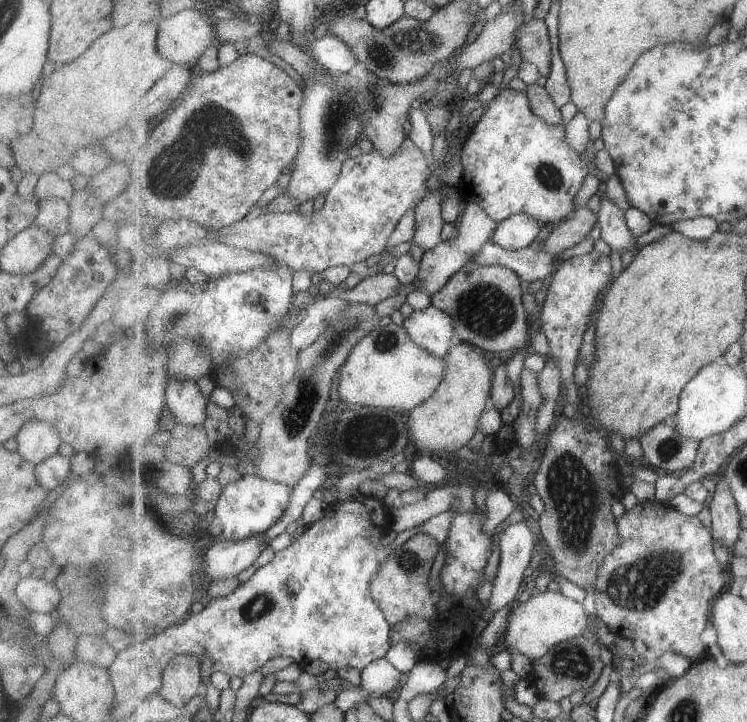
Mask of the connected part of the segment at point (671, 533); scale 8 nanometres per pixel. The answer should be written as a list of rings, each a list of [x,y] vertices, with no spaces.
[[[656,500],[640,501],[635,508],[627,510],[617,520],[617,526],[620,527],[621,546],[617,546],[613,550],[613,554],[609,554],[605,558],[604,565],[601,566],[597,575],[597,586],[595,586],[596,610],[597,616],[601,620],[600,624],[607,626],[612,634],[632,640],[642,640],[649,649],[657,653],[657,657],[660,657],[663,653],[673,652],[698,662],[701,660],[701,656],[705,654],[705,650],[707,650],[707,644],[703,644],[703,640],[701,640],[701,632],[707,628],[707,624],[711,621],[714,601],[721,595],[721,590],[727,584],[727,571],[725,572],[725,568],[721,568],[719,560],[715,556],[715,548],[713,548],[715,540],[713,540],[714,536],[711,536],[712,532],[709,532],[708,528],[703,526],[703,522],[697,516],[683,514],[683,512],[679,512],[677,508],[673,508],[668,503]]]

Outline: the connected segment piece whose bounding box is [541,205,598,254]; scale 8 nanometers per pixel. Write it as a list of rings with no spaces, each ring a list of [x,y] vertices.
[[[587,205],[581,206],[565,222],[554,227],[549,238],[541,244],[541,248],[549,254],[559,254],[565,249],[573,248],[583,240],[589,239],[591,228],[596,224],[598,214],[594,214]]]

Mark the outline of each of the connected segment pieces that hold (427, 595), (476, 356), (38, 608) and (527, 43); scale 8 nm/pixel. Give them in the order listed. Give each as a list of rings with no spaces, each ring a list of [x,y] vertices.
[[[418,532],[399,548],[395,548],[386,558],[376,576],[373,577],[373,597],[380,604],[381,610],[384,610],[385,616],[392,626],[413,616],[419,616],[422,620],[435,618],[438,607],[430,591],[429,572],[435,564],[435,558],[437,558],[440,548],[442,546],[436,538]]]
[[[456,341],[445,360],[449,364],[448,373],[440,389],[428,401],[409,412],[411,444],[415,446],[416,453],[428,450],[455,454],[456,450],[471,442],[477,432],[481,412],[485,412],[491,403],[493,370],[477,345]]]
[[[38,573],[20,577],[15,594],[28,611],[35,613],[52,613],[60,600],[56,584],[47,582]]]
[[[537,18],[530,19],[527,24],[519,28],[515,46],[521,54],[522,61],[535,65],[540,76],[548,77],[551,74],[553,49],[551,49],[547,22]]]

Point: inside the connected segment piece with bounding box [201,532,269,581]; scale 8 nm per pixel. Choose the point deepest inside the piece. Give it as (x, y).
(221, 560)

